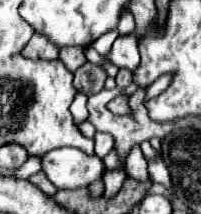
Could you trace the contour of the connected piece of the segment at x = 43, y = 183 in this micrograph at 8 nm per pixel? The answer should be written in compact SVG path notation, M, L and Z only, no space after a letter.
M43 171L38 172L35 175L32 175L28 179L31 183L35 184L48 196L54 196L58 189L48 180Z

